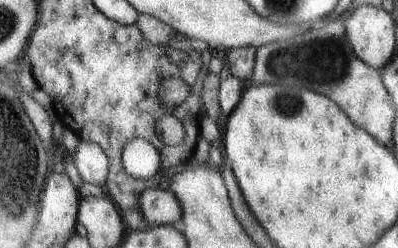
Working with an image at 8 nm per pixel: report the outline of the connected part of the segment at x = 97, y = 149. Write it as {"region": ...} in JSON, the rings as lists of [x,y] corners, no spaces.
{"region":[[[77,136],[79,144],[76,146],[72,158],[82,175],[82,178],[99,186],[106,186],[111,170],[111,161],[105,149],[93,141]]]}

